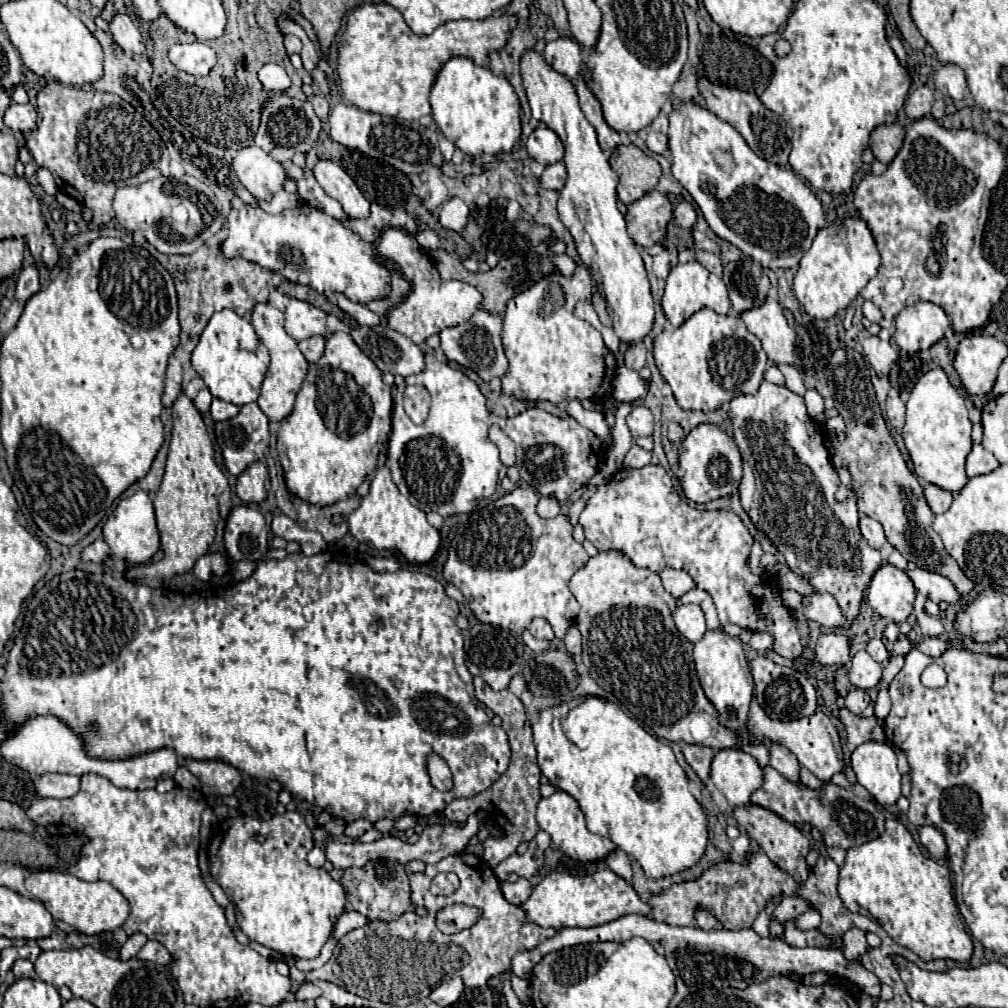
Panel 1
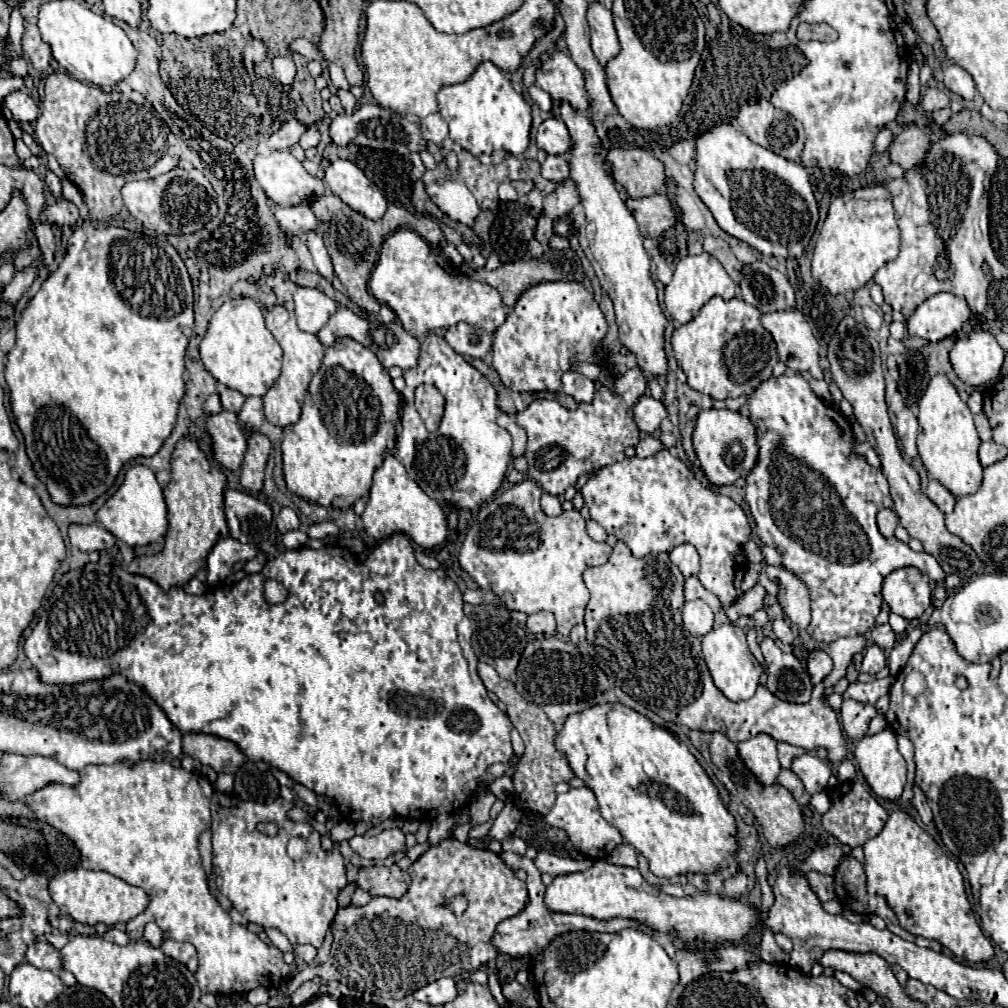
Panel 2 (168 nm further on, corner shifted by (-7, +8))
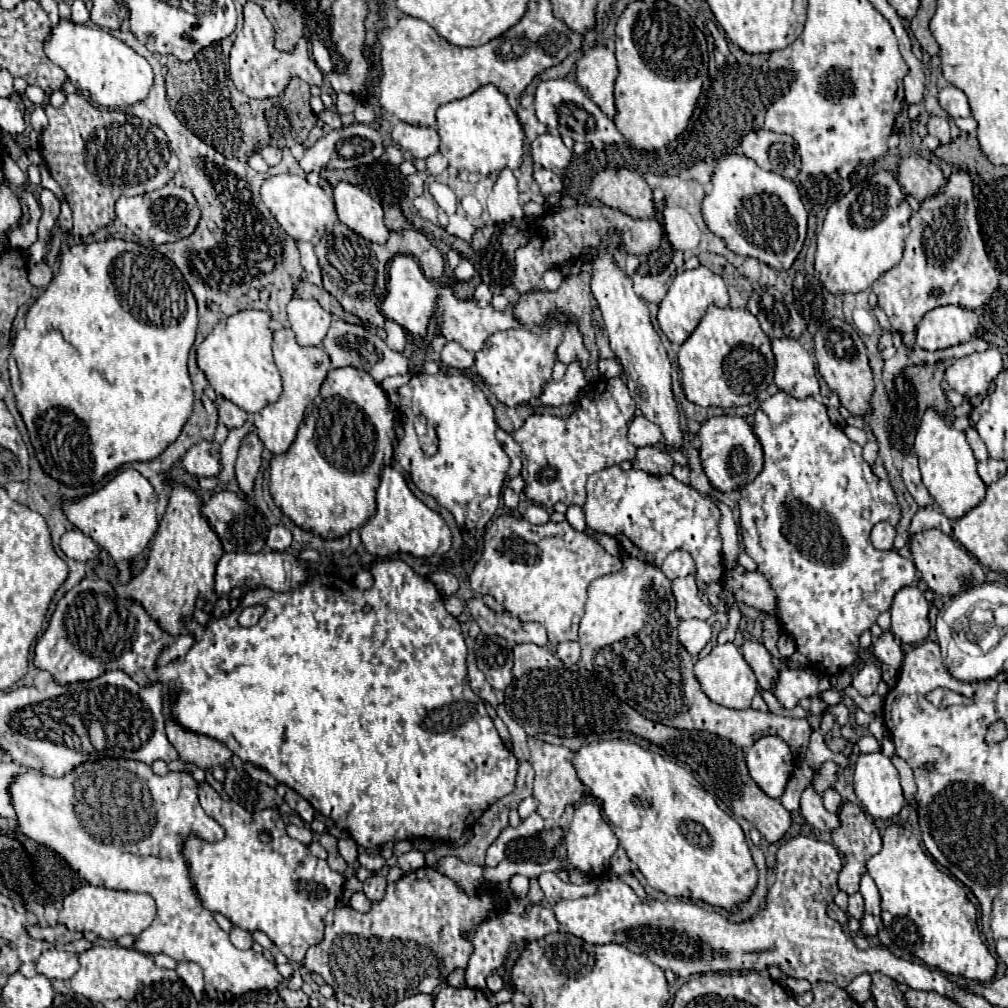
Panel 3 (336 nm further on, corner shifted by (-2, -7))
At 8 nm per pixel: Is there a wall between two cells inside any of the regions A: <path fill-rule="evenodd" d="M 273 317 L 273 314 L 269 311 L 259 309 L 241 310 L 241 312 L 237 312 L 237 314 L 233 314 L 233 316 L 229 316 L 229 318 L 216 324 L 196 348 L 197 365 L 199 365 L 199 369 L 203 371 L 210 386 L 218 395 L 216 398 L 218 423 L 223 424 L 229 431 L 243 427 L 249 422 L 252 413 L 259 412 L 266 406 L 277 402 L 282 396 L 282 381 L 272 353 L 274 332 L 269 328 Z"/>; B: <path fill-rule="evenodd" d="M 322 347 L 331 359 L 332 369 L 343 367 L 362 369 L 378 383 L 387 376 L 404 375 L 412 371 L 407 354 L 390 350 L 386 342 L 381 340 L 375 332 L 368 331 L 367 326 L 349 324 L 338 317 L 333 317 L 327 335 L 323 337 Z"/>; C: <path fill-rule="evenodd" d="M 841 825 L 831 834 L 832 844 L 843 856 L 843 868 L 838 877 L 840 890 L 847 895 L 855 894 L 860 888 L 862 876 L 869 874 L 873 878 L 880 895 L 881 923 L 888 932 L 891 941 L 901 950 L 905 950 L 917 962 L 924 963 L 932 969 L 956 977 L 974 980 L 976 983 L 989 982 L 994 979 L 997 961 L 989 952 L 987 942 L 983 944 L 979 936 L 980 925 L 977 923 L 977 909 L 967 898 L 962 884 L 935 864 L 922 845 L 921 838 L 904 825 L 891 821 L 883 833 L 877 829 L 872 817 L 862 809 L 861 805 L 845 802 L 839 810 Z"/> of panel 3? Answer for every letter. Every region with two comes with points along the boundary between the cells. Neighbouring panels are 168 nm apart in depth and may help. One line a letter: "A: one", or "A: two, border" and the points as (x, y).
A: two, border (218, 395), (229, 399), (249, 415)
B: one
C: two, border (881, 833), (881, 848), (866, 862), (866, 872)

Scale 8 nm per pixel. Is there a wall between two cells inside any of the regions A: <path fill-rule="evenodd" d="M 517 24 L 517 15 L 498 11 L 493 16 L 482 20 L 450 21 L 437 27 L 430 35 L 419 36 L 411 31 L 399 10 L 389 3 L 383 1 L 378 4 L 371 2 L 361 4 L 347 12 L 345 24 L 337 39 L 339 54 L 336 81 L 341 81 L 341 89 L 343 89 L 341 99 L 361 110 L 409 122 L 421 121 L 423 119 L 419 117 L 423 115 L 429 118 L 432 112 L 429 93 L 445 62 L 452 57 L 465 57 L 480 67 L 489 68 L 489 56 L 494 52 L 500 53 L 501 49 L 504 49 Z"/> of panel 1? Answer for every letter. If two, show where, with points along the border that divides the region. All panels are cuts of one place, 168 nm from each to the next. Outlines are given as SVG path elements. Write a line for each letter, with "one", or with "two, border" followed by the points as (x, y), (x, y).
A: one

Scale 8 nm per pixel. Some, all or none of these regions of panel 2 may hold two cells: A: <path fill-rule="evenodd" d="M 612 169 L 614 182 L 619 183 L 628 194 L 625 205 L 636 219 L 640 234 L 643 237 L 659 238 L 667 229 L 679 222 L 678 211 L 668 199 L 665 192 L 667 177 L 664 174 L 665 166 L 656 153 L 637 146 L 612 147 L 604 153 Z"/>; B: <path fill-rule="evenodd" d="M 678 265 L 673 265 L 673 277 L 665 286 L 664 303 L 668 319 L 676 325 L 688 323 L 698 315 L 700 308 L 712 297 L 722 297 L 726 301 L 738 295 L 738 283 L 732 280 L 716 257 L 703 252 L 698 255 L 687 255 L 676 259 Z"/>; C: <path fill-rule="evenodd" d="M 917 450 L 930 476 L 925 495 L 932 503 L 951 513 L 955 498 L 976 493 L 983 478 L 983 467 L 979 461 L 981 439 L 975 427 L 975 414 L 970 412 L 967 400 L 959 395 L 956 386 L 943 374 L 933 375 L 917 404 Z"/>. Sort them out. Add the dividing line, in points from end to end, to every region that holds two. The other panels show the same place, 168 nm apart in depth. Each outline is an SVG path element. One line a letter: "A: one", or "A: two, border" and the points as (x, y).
A: two, border (663, 193), (646, 196), (630, 198)
B: one
C: two, border (930, 478), (932, 477), (940, 482), (954, 498)

